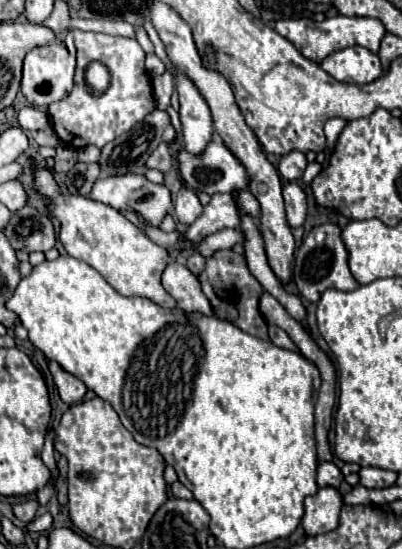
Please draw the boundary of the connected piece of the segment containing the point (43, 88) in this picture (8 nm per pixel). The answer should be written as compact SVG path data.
M51 43L43 47L35 47L27 53L25 63L23 63L23 81L21 81L21 93L25 99L37 107L45 109L49 103L55 103L71 93L71 87L74 85L75 57L72 57L67 51L65 45Z

